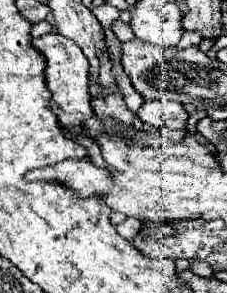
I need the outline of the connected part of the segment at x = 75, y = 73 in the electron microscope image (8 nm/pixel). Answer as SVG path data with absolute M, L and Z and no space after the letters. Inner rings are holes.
M51 32L51 34L45 34L41 38L35 38L33 46L45 54L45 60L47 60L45 80L47 80L49 90L53 92L51 102L53 102L53 110L59 116L59 122L67 130L73 132L73 136L75 136L75 140L79 144L89 148L91 162L97 164L99 168L105 168L105 162L103 162L103 156L101 156L101 146L91 136L85 134L85 122L95 116L93 108L89 104L89 62L85 58L85 54L81 52L81 48L77 48L75 42L67 40L65 36L57 34L57 32ZM71 114L75 114L75 116L71 116Z

